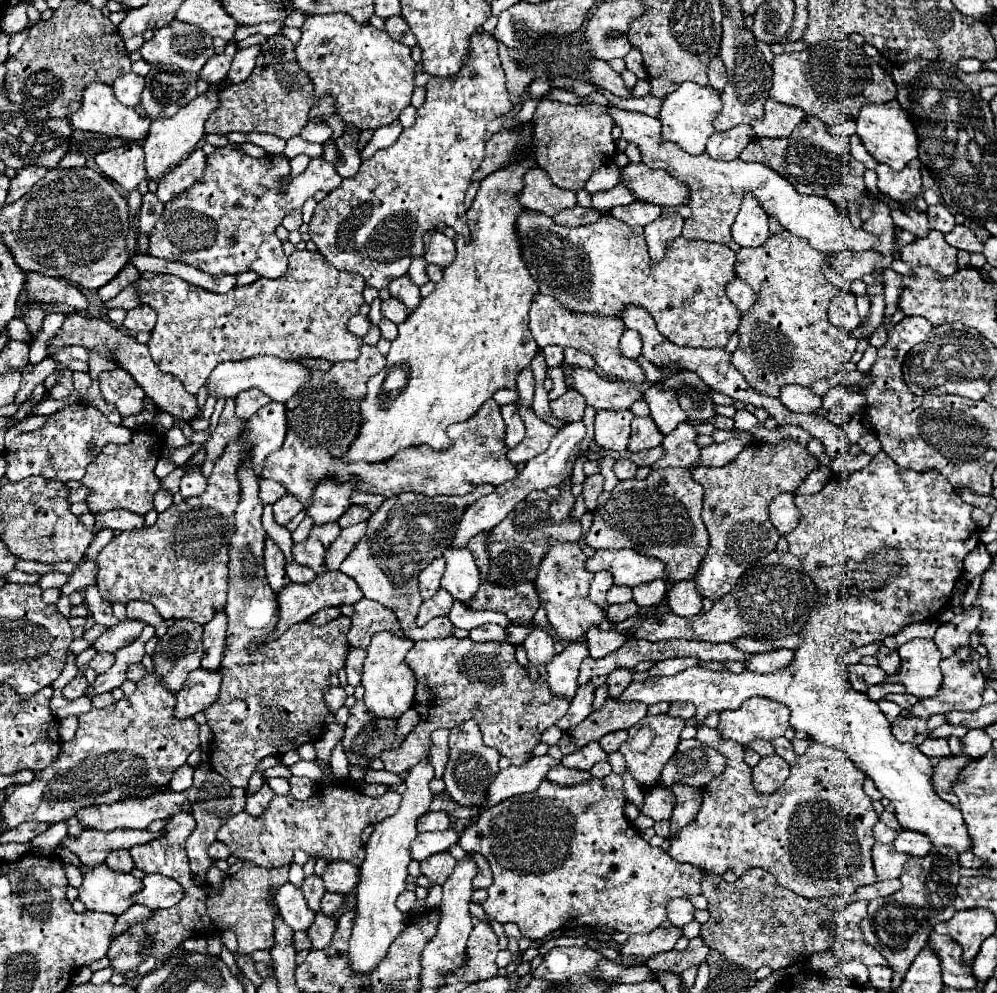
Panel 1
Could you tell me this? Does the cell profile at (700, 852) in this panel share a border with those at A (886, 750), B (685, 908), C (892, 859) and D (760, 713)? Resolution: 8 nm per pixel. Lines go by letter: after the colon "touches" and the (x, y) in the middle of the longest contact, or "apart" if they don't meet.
A: touches (844, 752)
B: apart
C: touches (872, 862)
D: touches (729, 740)

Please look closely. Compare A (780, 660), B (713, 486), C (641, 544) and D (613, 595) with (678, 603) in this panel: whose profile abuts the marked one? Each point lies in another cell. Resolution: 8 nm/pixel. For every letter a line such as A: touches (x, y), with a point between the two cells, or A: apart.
A: apart
B: touches (696, 589)
C: touches (681, 580)
D: apart

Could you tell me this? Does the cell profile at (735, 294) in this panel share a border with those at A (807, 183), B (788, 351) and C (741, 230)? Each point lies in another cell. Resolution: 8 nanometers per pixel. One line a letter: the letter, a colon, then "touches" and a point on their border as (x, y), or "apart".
A: apart
B: touches (751, 289)
C: apart

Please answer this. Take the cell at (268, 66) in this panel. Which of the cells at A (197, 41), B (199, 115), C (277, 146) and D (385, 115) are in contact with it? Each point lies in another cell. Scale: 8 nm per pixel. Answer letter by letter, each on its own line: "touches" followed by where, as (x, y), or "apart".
A: apart
B: touches (212, 111)
C: touches (267, 133)
D: touches (304, 71)

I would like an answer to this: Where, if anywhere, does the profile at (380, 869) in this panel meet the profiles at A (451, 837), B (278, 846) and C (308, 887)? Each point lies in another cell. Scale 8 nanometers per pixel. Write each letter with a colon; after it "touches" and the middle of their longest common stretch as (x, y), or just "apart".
A: touches (410, 846)
B: touches (391, 814)
C: apart

